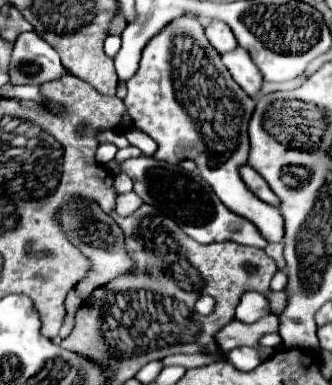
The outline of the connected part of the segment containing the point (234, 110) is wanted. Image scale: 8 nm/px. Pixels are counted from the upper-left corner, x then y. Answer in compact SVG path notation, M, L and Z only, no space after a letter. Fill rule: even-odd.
M179 16L169 22L159 34L155 34L141 52L141 64L137 74L127 82L127 96L125 108L133 126L151 136L157 142L157 152L153 158L163 162L179 164L183 160L193 160L199 166L201 176L211 184L219 200L237 216L247 218L253 222L267 242L283 242L285 238L285 220L277 208L259 200L241 180L239 168L247 162L249 154L249 138L247 138L247 124L251 120L255 100L251 100L239 84L231 78L229 70L221 62L221 54L213 50L205 36L205 28L195 16Z

